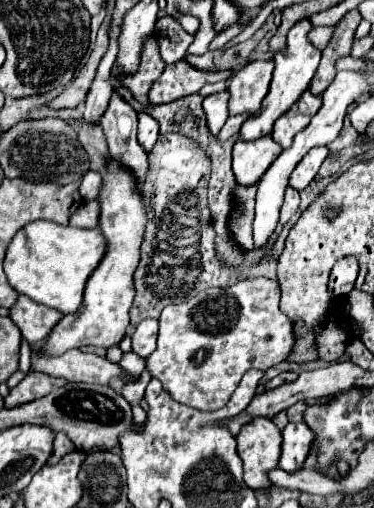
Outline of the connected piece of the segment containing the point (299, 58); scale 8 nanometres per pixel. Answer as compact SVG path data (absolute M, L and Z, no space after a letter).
M302 19L298 21L290 31L288 31L288 47L284 53L276 53L274 55L274 75L272 75L272 83L270 83L270 91L268 95L264 97L262 101L262 109L258 115L252 115L248 117L248 121L244 121L242 129L240 129L240 139L246 139L246 141L252 141L252 139L260 139L260 137L266 137L272 133L272 125L274 121L284 115L298 99L300 95L308 89L310 85L310 79L314 77L316 73L316 67L320 63L320 51L308 41L306 33L312 29L310 21L308 19Z

